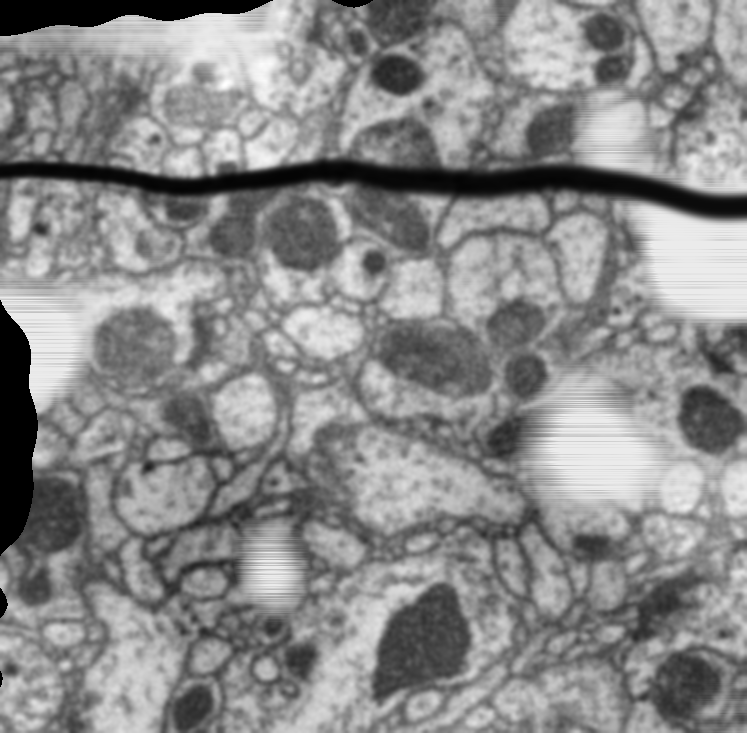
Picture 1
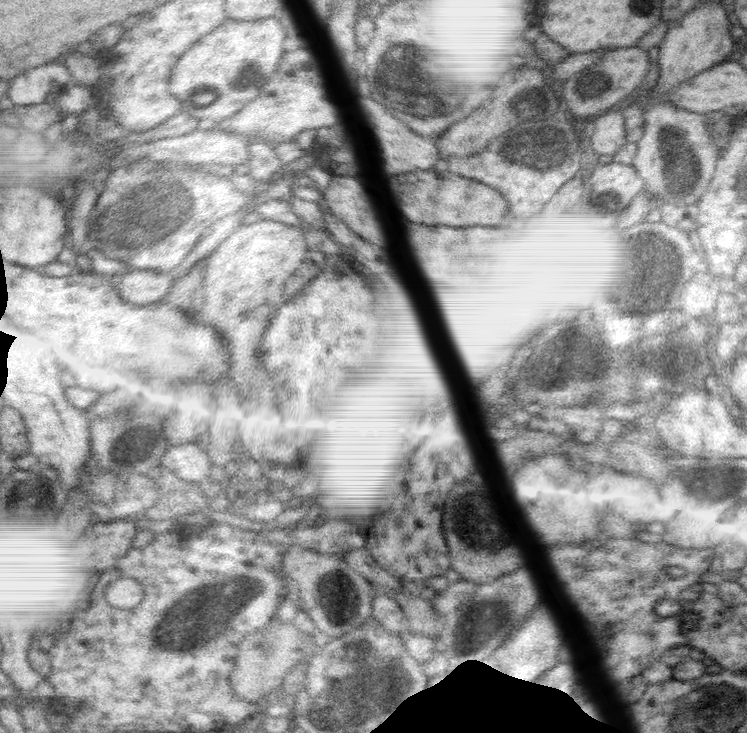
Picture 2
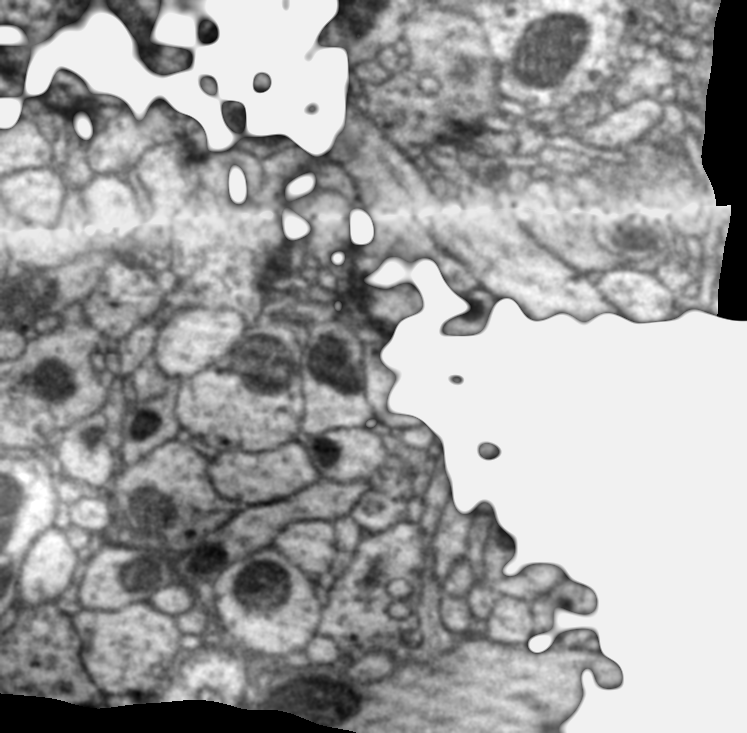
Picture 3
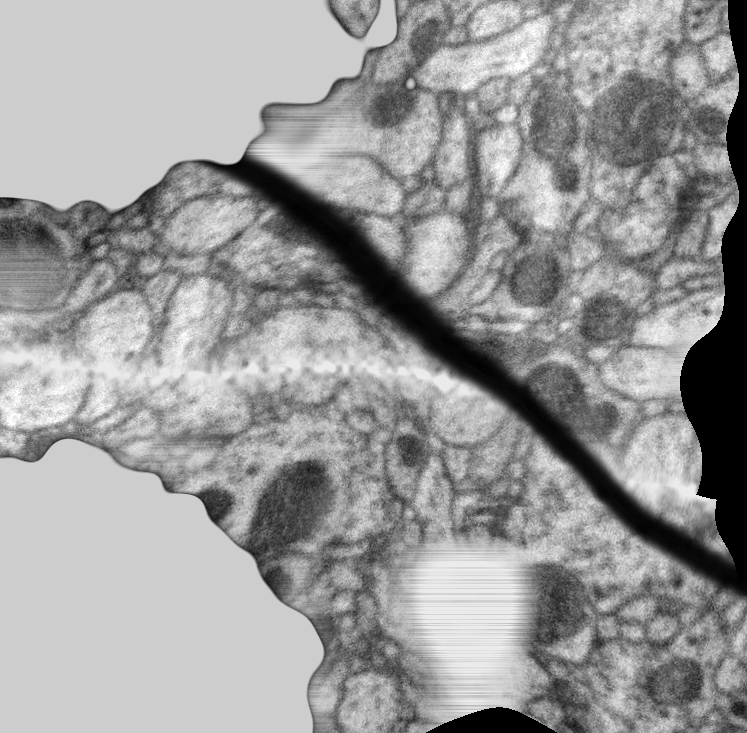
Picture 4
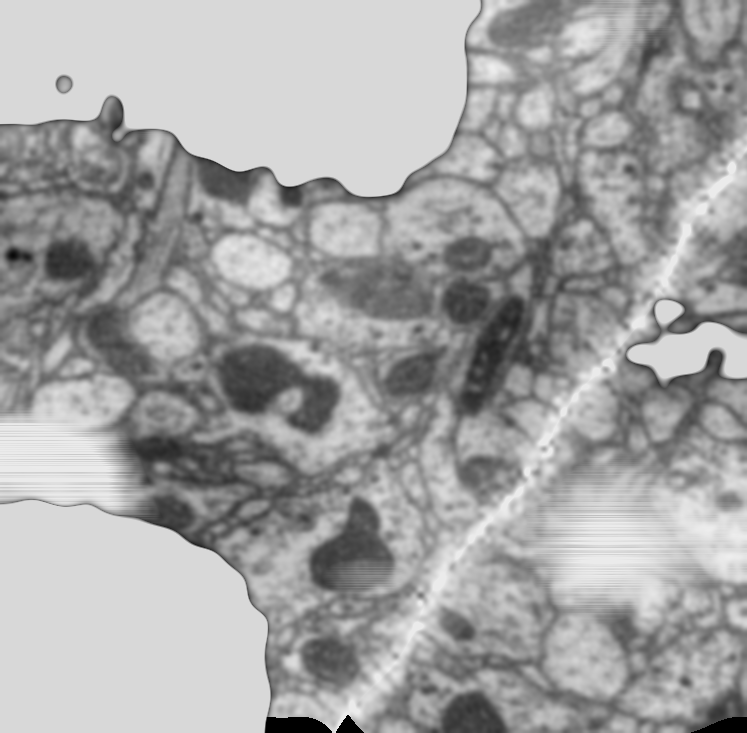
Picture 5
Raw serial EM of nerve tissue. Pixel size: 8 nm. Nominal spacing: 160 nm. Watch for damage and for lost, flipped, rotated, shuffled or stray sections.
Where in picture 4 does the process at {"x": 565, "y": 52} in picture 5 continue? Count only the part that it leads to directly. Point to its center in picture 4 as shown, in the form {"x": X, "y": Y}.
{"x": 497, "y": 17}

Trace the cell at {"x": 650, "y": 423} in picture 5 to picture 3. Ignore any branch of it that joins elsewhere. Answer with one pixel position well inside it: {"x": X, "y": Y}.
{"x": 18, "y": 144}

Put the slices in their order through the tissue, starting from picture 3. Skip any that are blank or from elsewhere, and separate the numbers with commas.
3, 2, 4, 1, 5

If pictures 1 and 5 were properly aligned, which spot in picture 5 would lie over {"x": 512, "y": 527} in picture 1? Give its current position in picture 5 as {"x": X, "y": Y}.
{"x": 423, "y": 458}

